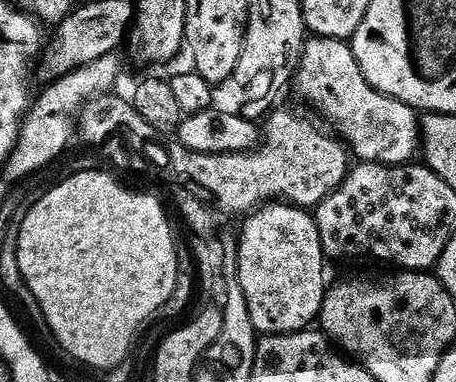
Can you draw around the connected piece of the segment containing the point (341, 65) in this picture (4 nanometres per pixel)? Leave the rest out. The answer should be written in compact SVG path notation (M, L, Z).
M311 37L302 53L298 73L294 75L292 90L331 122L329 125L341 135L358 162L405 166L415 161L420 150L419 115L411 106L381 94L368 84L349 41Z

